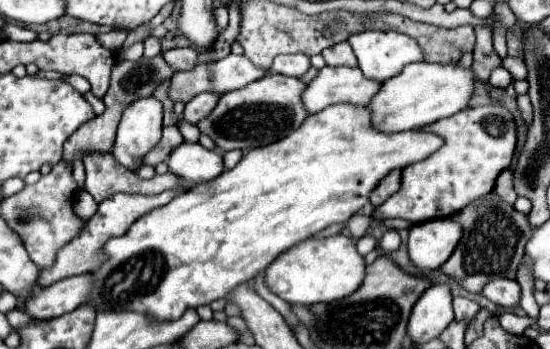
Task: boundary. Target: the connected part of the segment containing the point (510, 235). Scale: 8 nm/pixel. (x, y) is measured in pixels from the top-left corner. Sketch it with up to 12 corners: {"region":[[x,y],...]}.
{"region":[[496,193],[456,213],[464,235],[440,267],[464,289],[516,279],[532,237]]}

